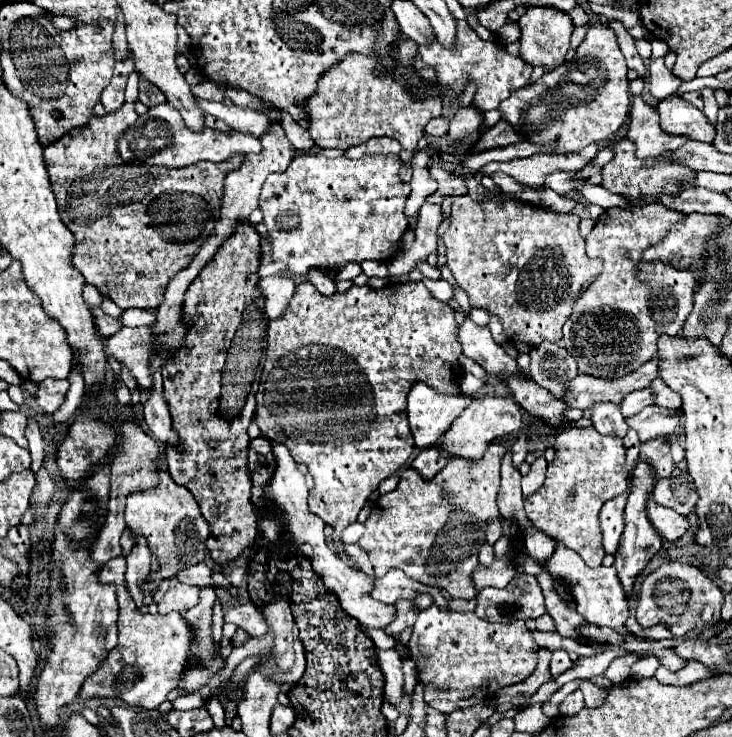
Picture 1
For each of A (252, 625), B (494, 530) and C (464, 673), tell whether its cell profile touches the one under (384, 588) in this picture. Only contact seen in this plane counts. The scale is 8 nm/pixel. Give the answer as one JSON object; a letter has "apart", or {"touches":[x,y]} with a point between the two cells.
{"A":"apart","B":"apart","C":{"touches":[440,607]}}

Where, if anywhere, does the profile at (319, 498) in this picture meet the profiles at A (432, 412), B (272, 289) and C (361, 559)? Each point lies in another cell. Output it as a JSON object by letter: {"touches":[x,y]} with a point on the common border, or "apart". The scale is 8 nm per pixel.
{"A":{"touches":[406,403]},"B":{"touches":[286,307]},"C":{"touches":[347,556]}}

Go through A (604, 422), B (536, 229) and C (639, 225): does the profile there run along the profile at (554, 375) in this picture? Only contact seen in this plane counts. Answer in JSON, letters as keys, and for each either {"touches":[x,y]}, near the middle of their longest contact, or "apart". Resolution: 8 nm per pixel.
{"A":"apart","B":{"touches":[546,341]},"C":{"touches":[572,356]}}

